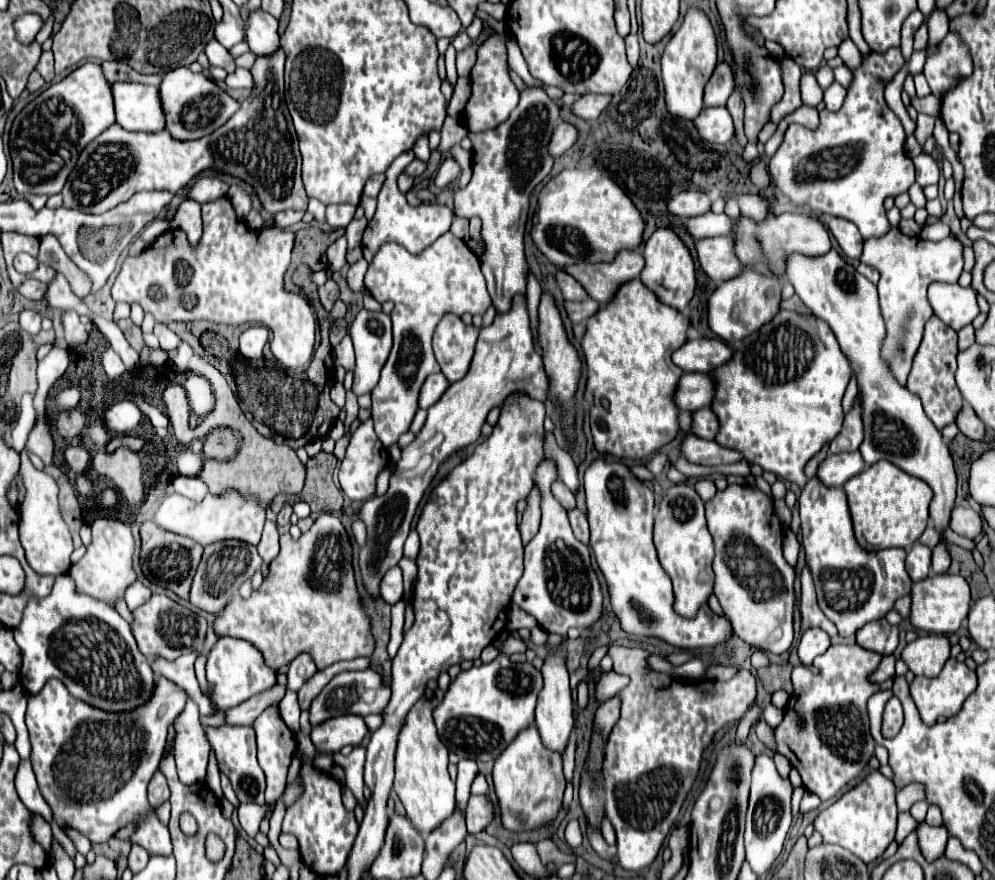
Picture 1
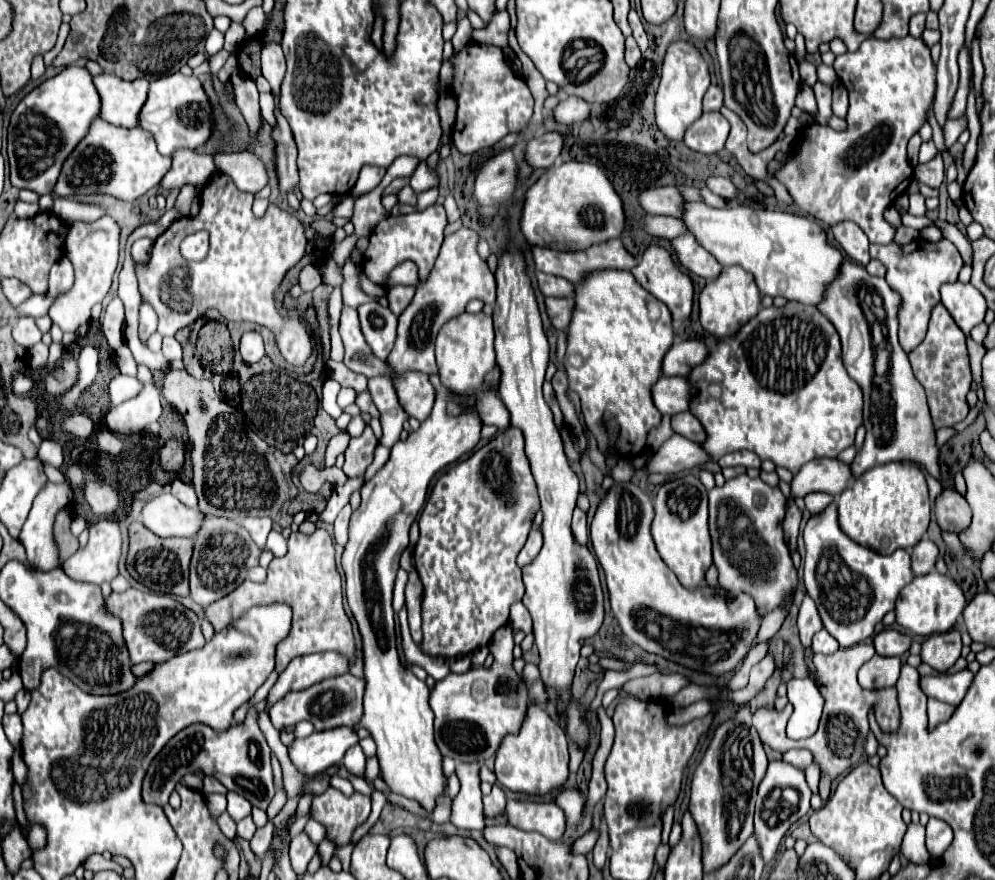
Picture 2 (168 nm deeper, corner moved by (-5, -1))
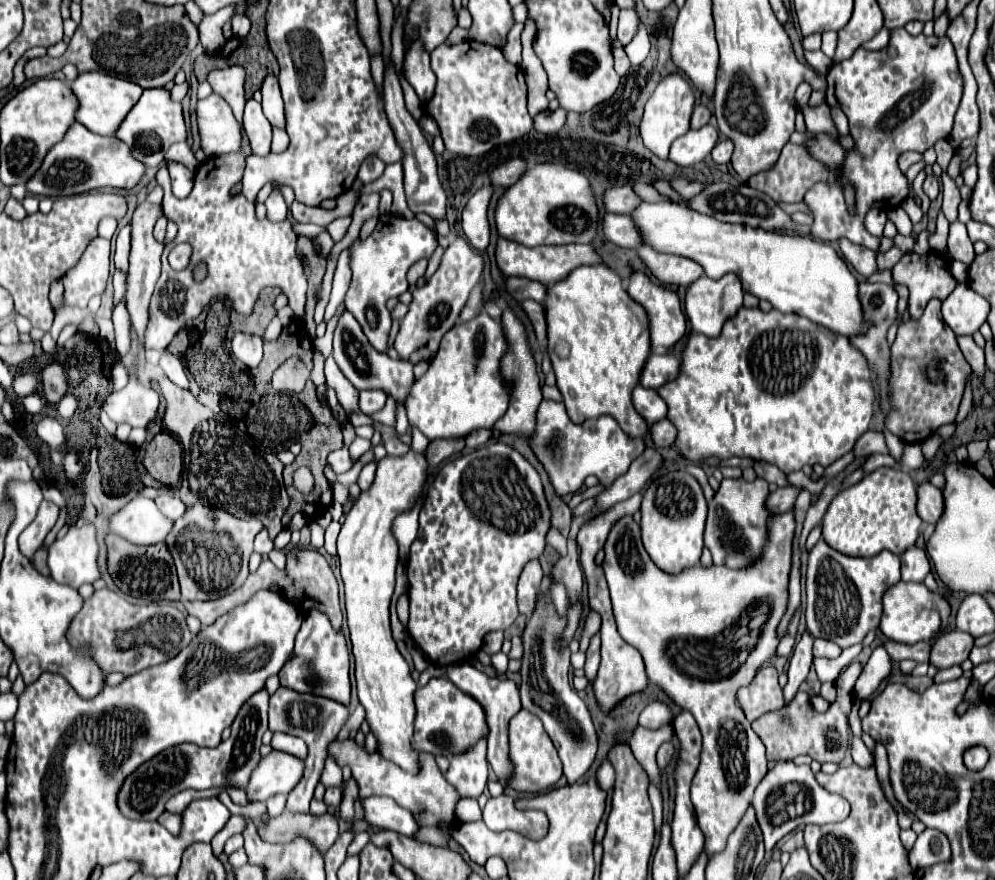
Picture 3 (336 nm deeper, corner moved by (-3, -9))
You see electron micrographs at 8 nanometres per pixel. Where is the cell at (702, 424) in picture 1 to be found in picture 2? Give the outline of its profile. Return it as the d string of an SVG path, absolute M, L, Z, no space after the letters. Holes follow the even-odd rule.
M691 412L675 414L673 416L673 430L677 434L681 434L681 436L687 436L689 440L695 440L695 442L707 440L707 434L703 430L703 424Z

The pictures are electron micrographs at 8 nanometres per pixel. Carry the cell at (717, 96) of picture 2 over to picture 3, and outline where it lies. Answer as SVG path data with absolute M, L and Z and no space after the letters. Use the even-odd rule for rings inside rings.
M697 104L693 110L693 116L691 116L691 128L697 130L697 128L705 126L709 122L709 118L711 118L711 112L703 104Z

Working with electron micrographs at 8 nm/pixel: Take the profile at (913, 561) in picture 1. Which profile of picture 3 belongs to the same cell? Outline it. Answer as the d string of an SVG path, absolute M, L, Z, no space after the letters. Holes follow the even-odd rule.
M909 546L901 554L901 580L903 582L923 582L929 572L931 572L931 564L923 548Z

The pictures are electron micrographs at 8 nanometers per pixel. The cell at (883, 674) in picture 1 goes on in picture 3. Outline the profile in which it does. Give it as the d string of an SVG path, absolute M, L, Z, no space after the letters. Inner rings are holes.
M879 646L879 648L873 650L867 666L863 668L863 672L861 672L861 676L859 676L859 680L853 688L855 696L859 696L861 700L869 698L877 690L877 686L889 676L889 672L891 672L889 654L883 646Z

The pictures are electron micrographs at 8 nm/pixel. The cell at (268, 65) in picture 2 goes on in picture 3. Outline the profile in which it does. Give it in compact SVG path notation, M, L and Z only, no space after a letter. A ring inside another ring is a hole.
M277 76L265 78L261 86L261 94L263 94L263 112L271 122L271 126L285 128L285 112L283 112L283 100L281 100Z

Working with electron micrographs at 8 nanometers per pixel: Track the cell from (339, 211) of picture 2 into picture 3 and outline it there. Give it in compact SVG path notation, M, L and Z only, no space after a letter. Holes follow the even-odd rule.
M335 218L335 220L327 226L327 232L331 234L331 238L333 238L335 242L339 242L339 240L347 234L349 224L351 224L351 218Z

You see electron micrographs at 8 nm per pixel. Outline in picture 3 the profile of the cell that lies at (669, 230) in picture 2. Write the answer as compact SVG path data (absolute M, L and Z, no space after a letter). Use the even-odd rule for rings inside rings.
M603 214L601 228L605 238L621 248L637 248L641 244L641 240L637 240L637 228L633 228L633 222L629 220L629 216Z

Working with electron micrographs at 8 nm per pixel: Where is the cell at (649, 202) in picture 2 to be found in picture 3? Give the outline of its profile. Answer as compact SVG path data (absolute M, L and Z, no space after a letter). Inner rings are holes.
M613 186L607 188L603 194L603 206L607 212L613 214L629 214L641 200L631 190L631 186Z

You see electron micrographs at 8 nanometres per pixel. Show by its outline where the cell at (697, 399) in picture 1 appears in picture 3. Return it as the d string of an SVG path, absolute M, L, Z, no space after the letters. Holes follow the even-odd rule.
M637 386L633 390L633 396L631 398L633 398L635 410L643 416L643 420L647 424L653 424L653 420L665 418L665 402L655 394L655 390Z

